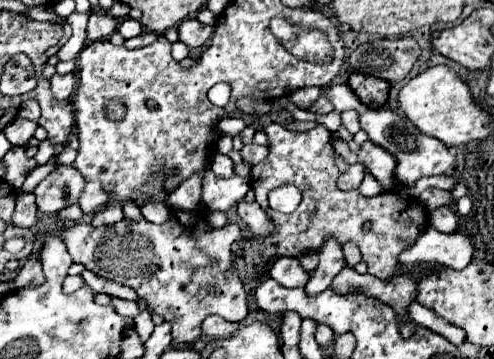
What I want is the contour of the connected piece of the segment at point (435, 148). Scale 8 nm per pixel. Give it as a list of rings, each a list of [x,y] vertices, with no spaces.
[[[335,84],[331,90],[329,90],[329,100],[333,102],[335,110],[337,112],[345,112],[345,110],[357,110],[359,114],[359,124],[361,124],[361,130],[367,132],[369,140],[381,148],[385,148],[395,160],[397,160],[397,166],[395,166],[395,180],[403,186],[413,186],[419,178],[423,176],[437,176],[437,174],[445,174],[447,170],[451,170],[453,162],[455,162],[455,156],[453,152],[443,144],[439,142],[437,138],[433,136],[427,136],[423,132],[419,132],[419,128],[415,128],[403,112],[399,110],[391,110],[391,108],[369,108],[365,106],[359,96],[351,90],[349,84]]]

